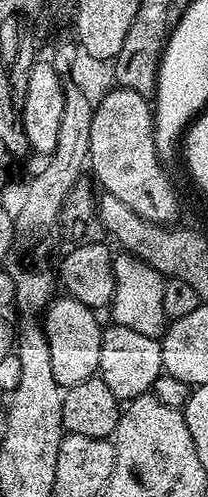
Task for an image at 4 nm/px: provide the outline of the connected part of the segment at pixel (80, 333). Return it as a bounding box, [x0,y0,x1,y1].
[43,297,102,389]

